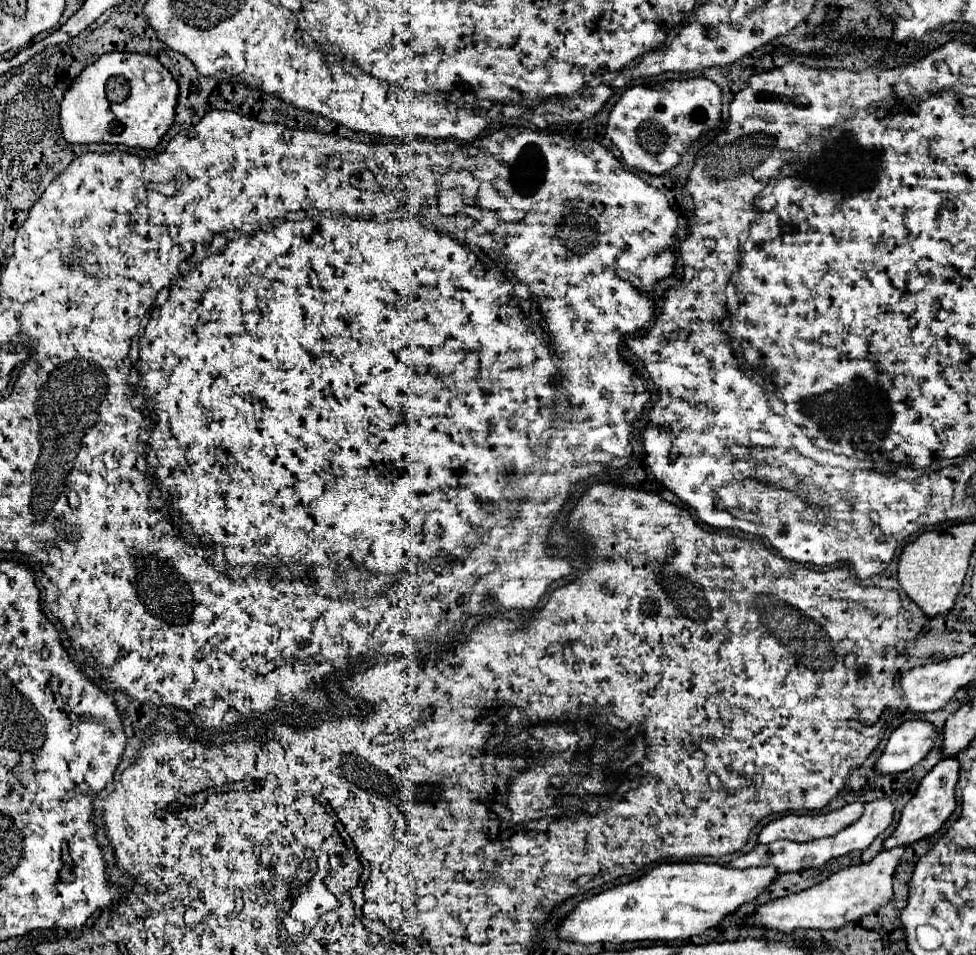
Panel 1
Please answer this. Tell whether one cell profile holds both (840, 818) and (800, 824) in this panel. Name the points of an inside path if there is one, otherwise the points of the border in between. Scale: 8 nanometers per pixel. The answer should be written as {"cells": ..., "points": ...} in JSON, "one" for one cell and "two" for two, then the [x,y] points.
{"cells":"one","points":[[820,832]]}

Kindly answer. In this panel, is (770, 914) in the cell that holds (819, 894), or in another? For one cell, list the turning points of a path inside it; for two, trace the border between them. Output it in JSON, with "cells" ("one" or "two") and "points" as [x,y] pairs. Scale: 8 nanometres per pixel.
{"cells":"one","points":[[794,910]]}

